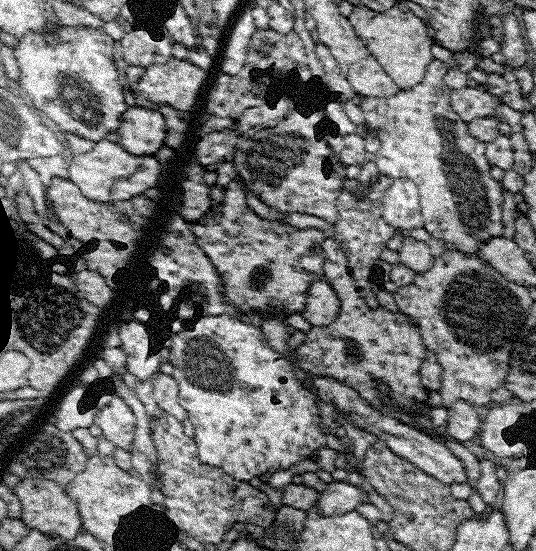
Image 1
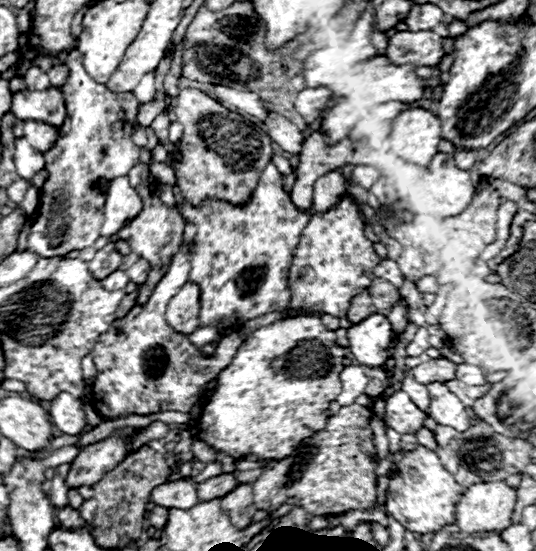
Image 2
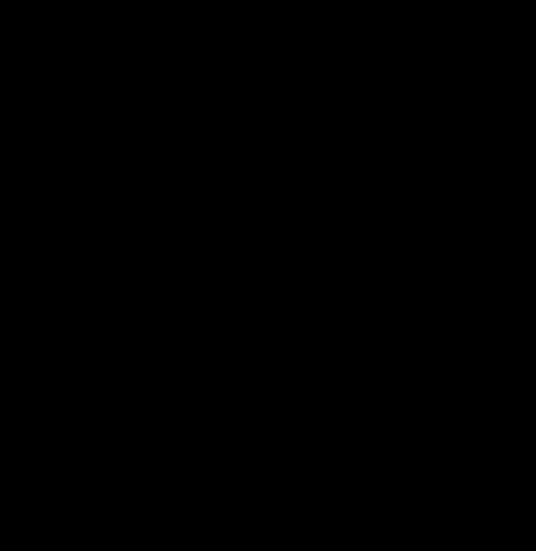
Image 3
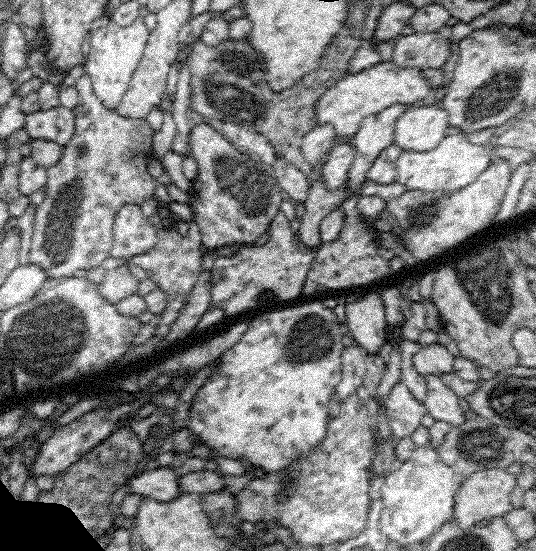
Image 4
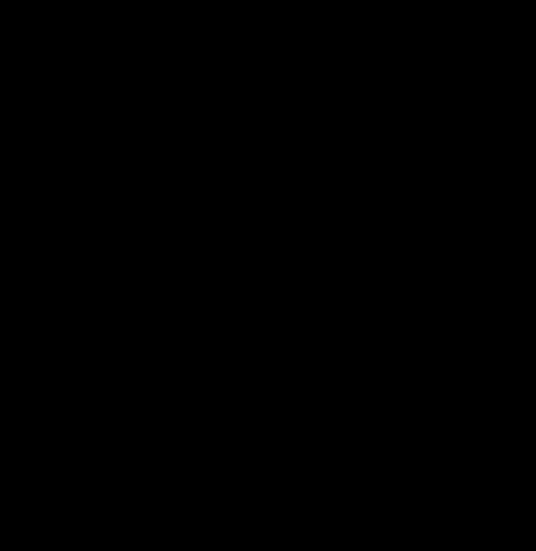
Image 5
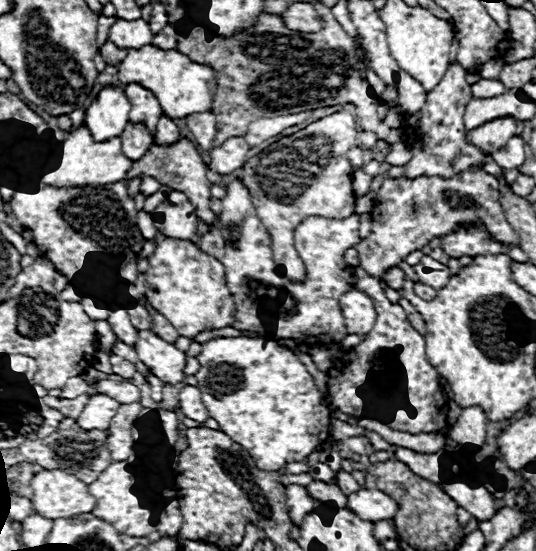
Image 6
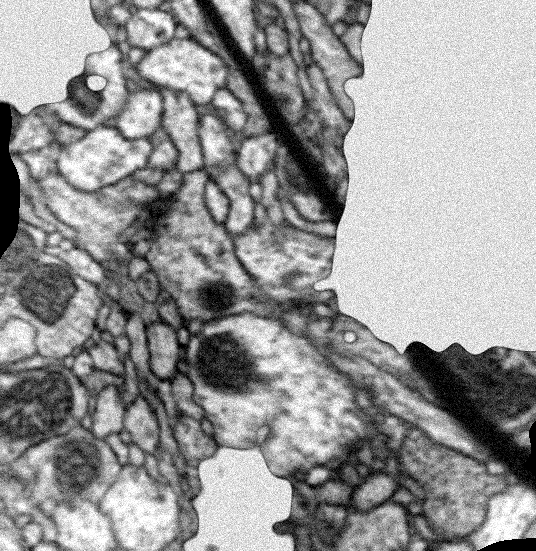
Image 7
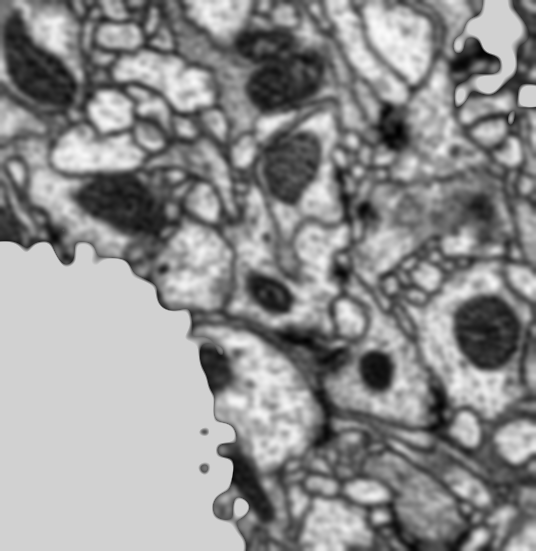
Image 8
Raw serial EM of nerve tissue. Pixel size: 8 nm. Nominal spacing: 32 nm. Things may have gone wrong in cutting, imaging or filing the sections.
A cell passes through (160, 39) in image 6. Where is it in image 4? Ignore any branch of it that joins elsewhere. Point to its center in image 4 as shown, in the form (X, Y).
(367, 56)

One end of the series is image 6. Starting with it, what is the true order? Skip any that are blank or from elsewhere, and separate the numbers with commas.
6, 8, 2, 4, 1, 7

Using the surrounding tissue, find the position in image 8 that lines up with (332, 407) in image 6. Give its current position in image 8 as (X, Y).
(326, 403)

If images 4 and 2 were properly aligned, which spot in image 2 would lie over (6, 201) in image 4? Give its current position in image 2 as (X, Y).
(6, 187)

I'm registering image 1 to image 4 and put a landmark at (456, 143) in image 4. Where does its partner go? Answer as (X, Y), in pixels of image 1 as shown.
(105, 149)

